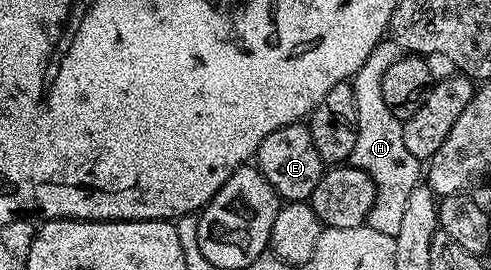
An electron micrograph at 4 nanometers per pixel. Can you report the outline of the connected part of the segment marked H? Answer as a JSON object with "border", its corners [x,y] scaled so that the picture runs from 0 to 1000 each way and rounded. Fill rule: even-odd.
{"border":[[[778,144],[747,204],[747,233],[731,248],[731,263],[715,289],[723,337],[723,411],[727,415],[727,496],[723,500],[723,559],[715,559],[709,607],[731,633],[747,633],[764,678],[764,752],[752,785],[749,830],[764,841],[778,870],[813,870],[813,841],[821,815],[821,781],[829,770],[829,737],[837,737],[837,707],[845,700],[862,656],[859,600],[849,593],[821,530],[817,481],[819,437],[802,426],[780,381],[780,263],[811,226],[821,189],[796,144]]]}

